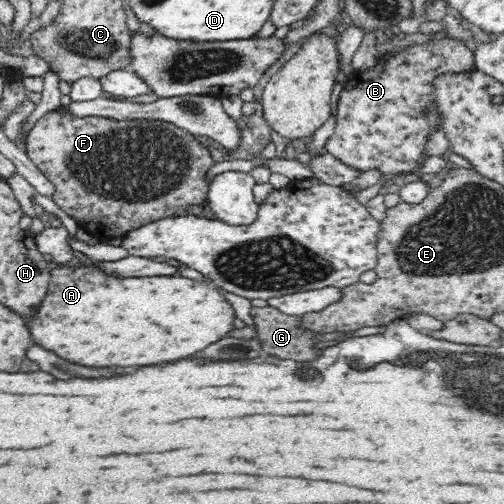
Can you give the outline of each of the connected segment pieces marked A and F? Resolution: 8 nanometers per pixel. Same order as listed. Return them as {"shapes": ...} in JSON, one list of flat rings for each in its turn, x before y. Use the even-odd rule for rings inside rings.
{"shapes":[[[52,266,47,296,27,325,32,343,54,350,70,362,86,366,150,366,186,358,226,338,234,330,234,320,236,312,226,298,200,280,184,276,112,278,92,266,78,269]],[[55,110,46,113,35,123,34,127,29,130,25,138,25,146,22,146,28,158,36,165,38,170,45,174,50,182,54,185,54,196,52,196,50,205,58,204,66,214,69,214,76,220,79,226,88,230,91,234,98,237,99,240,104,242,109,238,117,236,124,236,130,229,142,226,158,220,159,218,186,215,189,212,185,210,188,204,198,204,206,201,209,184,204,181,204,173,215,162,210,158,206,146,196,141,193,134,187,130,178,128,174,124,160,120,116,120,113,118,104,118,98,116,86,116,78,118,73,114,62,114]]]}

